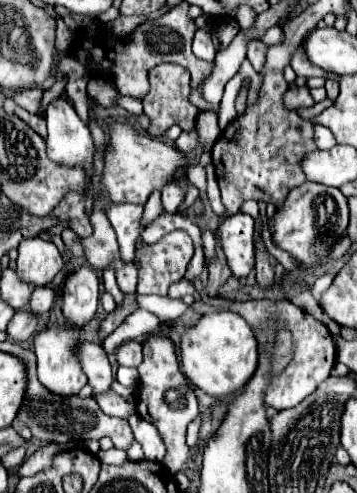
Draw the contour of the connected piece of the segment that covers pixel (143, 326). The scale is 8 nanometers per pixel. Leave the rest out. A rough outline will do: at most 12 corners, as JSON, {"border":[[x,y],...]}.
{"border":[[137,310],[105,338],[105,352],[159,330],[159,318]]}

